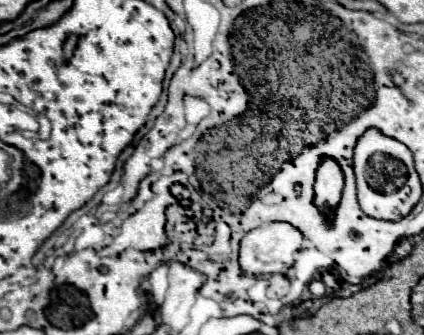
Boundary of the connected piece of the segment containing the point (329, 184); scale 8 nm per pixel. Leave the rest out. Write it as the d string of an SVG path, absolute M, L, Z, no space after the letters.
M322 158L320 166L316 170L316 184L314 184L314 204L320 210L334 210L334 206L340 202L340 194L344 188L344 174L334 158Z

